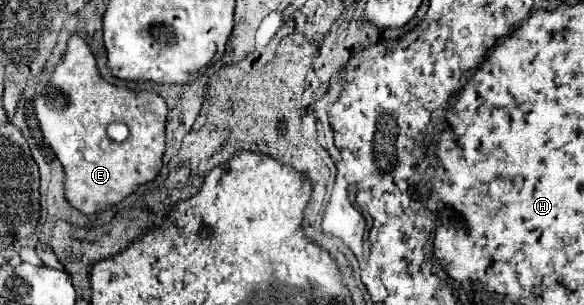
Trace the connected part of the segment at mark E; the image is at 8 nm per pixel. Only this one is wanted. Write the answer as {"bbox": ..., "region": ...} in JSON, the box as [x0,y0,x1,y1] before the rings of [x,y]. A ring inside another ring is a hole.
{"bbox":[34,34,166,212],"region":[[[72,34],[68,40],[68,50],[56,66],[50,80],[40,82],[34,98],[36,116],[40,120],[42,134],[66,172],[66,198],[68,202],[84,212],[104,212],[114,204],[120,204],[126,196],[138,190],[138,186],[152,182],[162,168],[164,154],[164,124],[166,124],[166,102],[154,92],[134,92],[128,88],[108,84],[96,68],[96,60],[88,44]]]}

